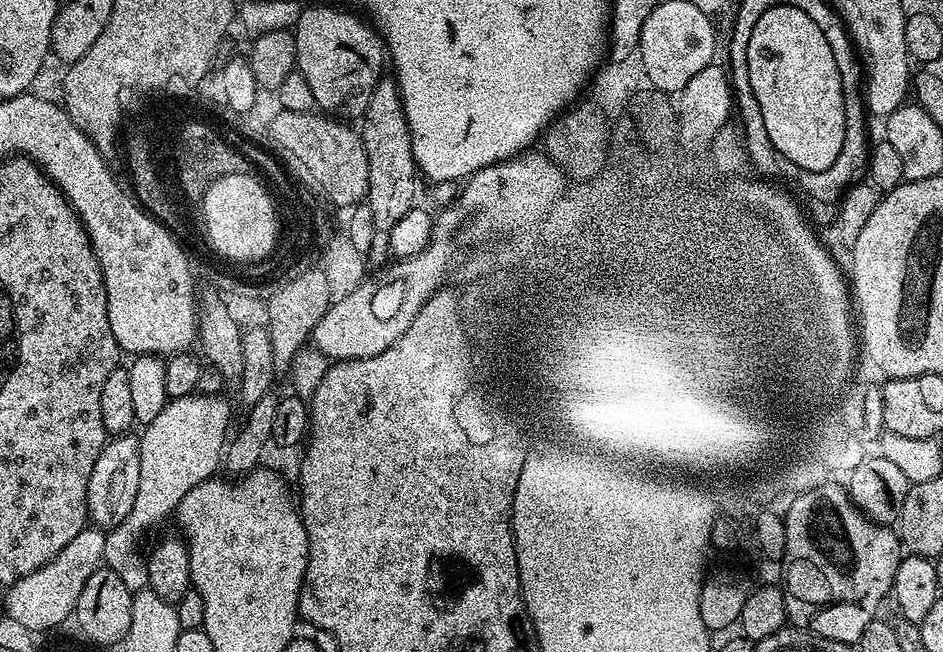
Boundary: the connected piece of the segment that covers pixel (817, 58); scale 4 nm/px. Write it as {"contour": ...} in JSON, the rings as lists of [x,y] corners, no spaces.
{"contour":[[[776,8],[776,12],[768,12],[768,16],[763,16],[764,20],[756,30],[754,37],[754,50],[752,51],[752,61],[754,62],[754,86],[756,93],[762,94],[764,104],[764,117],[770,118],[771,139],[777,140],[786,149],[788,156],[796,159],[796,164],[805,166],[823,166],[830,163],[830,157],[836,156],[840,149],[840,136],[844,136],[844,112],[840,112],[840,84],[836,80],[836,64],[832,64],[832,52],[828,52],[828,44],[824,44],[824,36],[816,29],[814,20],[808,20],[804,12],[796,12],[796,8]]]}

